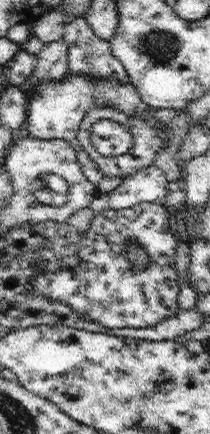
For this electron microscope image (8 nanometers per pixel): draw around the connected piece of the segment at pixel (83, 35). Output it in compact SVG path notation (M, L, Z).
M84 16L68 22L65 34L60 40L63 40L68 47L68 74L79 74L86 78L93 78L93 80L98 80L98 78L99 80L117 80L118 82L126 80L127 72L124 65L113 57L109 41L102 40L99 36L94 35Z

